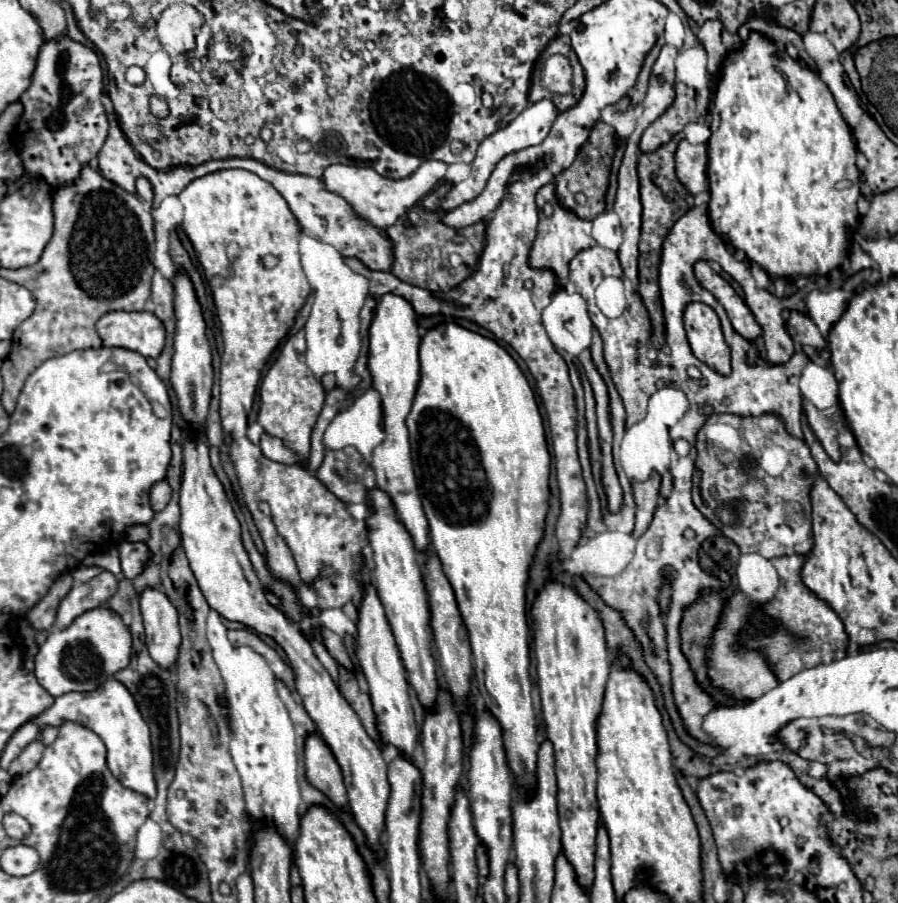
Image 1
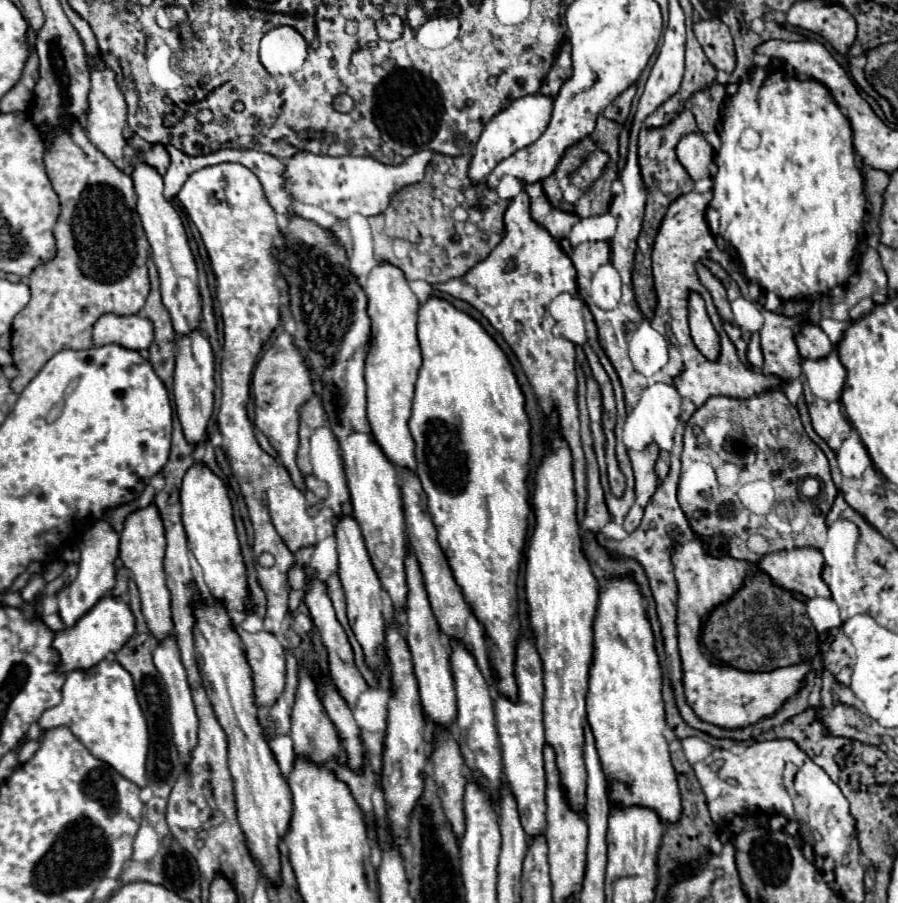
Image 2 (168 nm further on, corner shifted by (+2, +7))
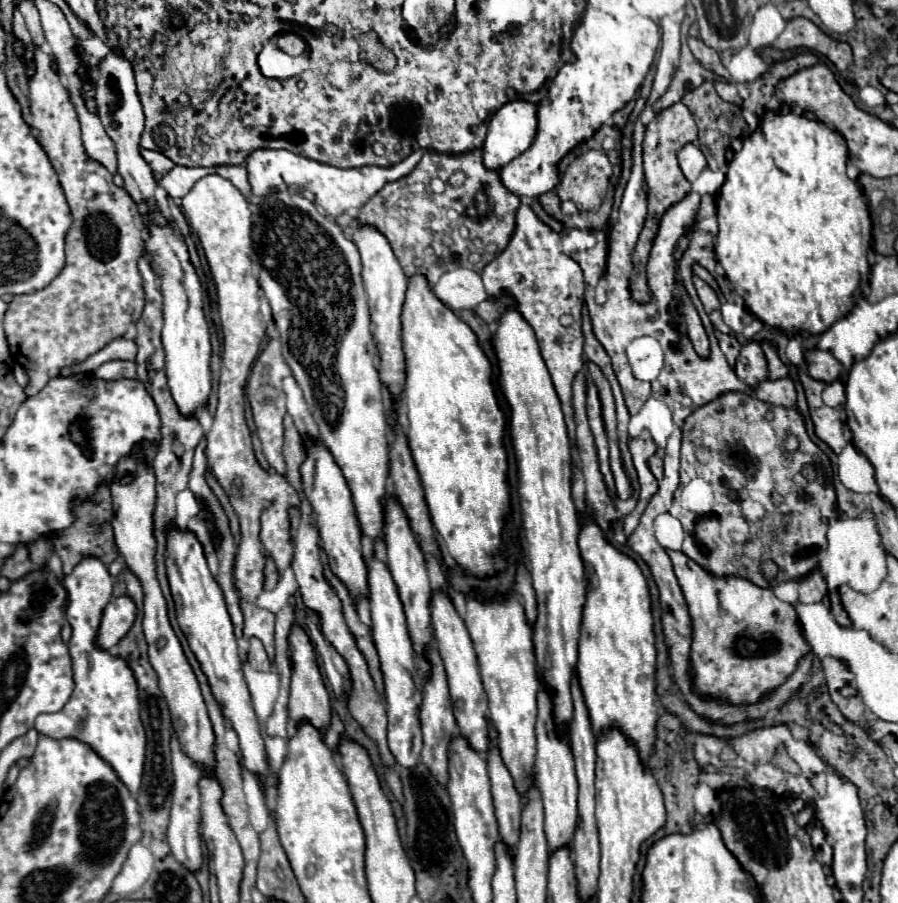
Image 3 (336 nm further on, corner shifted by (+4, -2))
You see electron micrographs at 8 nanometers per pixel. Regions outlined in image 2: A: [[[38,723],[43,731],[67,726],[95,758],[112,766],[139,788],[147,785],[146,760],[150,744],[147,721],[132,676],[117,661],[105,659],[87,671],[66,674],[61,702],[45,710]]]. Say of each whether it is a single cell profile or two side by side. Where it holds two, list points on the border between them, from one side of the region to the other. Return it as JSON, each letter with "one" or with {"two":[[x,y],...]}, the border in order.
{"A":"one"}

